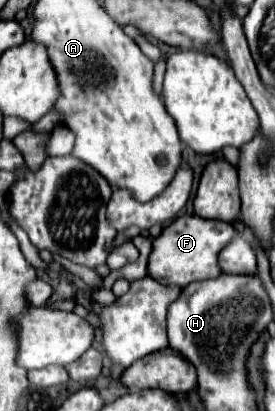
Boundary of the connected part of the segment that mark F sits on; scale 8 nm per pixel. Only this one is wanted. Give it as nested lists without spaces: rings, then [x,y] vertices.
[[[196,215],[176,217],[158,237],[152,239],[152,251],[148,255],[148,277],[160,281],[162,285],[180,285],[186,287],[194,281],[210,279],[220,275],[216,261],[218,251],[234,237],[234,227],[230,223],[202,219]]]

